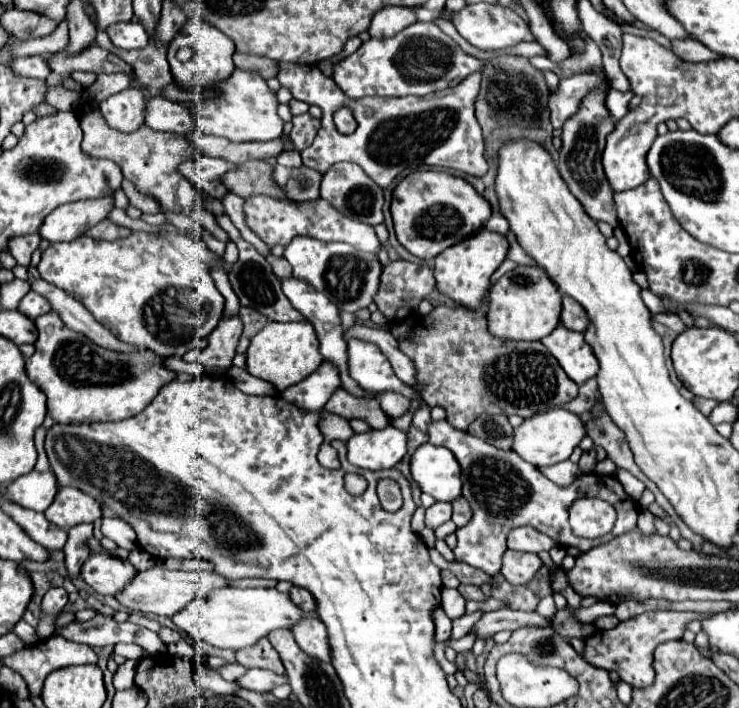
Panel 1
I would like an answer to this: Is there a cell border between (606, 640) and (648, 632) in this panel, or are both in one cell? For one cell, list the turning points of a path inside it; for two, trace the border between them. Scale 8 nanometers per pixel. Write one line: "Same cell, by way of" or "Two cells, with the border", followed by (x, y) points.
Same cell, by way of (627, 632)

